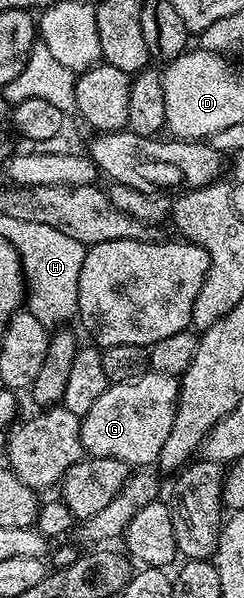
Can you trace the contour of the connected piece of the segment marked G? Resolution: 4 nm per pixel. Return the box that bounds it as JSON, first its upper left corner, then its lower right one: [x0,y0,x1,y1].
[79,371,179,467]

